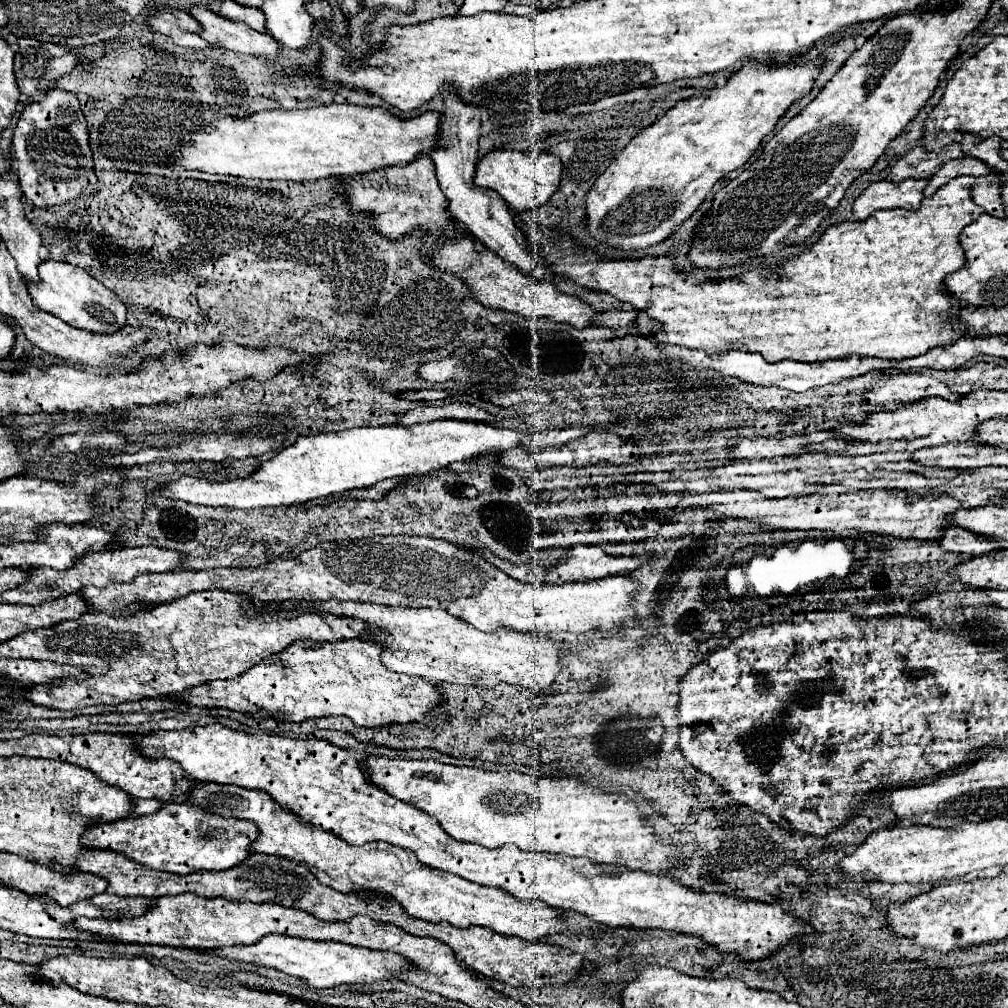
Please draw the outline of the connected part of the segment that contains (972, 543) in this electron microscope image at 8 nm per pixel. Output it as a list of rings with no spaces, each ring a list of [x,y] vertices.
[[[949,526],[947,530],[943,530],[943,538],[939,538],[937,544],[939,544],[943,550],[957,552],[957,554],[961,552],[961,554],[969,554],[969,556],[989,554],[989,552],[997,552],[997,550],[1003,548],[1003,546],[995,548],[995,546],[991,546],[989,542],[977,540],[973,532],[963,530],[963,528],[955,528],[955,526]]]

